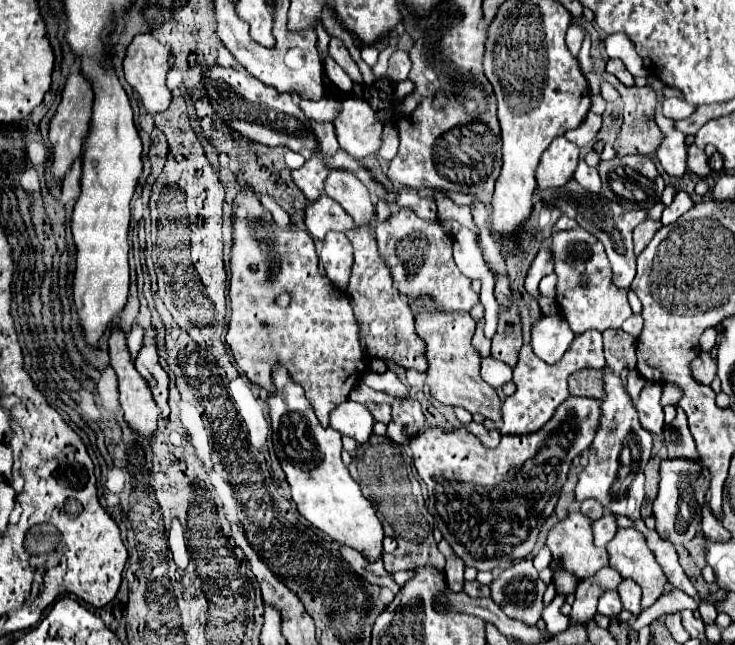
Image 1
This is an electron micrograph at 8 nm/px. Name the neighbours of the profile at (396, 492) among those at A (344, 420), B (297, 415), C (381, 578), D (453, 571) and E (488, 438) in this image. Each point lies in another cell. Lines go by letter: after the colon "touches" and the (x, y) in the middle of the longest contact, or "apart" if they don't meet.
A: touches (367, 441)
B: touches (365, 495)
C: touches (384, 566)
D: touches (443, 556)
E: apart

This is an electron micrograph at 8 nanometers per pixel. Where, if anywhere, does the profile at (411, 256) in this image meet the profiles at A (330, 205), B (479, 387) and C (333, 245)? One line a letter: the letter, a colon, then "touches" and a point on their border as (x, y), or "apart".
A: apart
B: touches (436, 306)
C: apart

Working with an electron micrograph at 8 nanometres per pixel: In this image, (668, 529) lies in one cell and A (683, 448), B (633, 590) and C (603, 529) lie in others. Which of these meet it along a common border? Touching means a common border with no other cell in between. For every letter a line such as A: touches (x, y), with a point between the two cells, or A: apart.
A: touches (683, 458)
B: apart
C: apart

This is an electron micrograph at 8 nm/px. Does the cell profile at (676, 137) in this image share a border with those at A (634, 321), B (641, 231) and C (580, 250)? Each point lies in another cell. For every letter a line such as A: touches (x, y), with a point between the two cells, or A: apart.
A: apart
B: apart
C: apart

